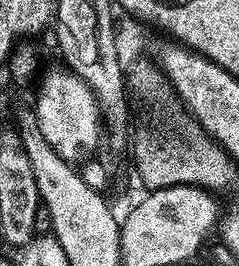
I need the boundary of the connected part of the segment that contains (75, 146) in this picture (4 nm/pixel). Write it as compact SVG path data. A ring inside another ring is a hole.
M65 65L51 68L42 76L41 87L37 89L36 111L45 139L63 160L77 163L88 160L105 135L104 124L97 99L91 88Z

